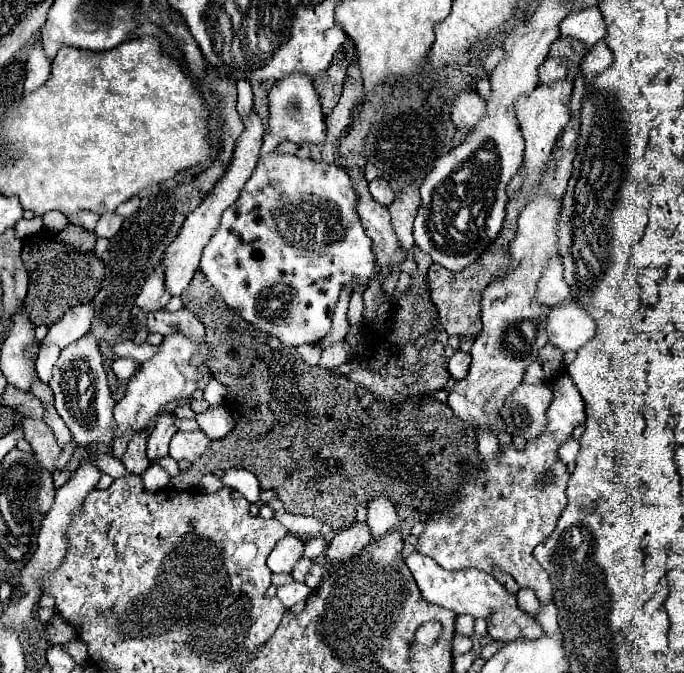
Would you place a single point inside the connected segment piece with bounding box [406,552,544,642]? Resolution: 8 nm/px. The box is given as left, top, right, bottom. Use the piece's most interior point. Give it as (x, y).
(480, 595)

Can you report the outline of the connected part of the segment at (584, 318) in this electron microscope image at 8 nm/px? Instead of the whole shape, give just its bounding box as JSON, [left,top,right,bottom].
[546,304,594,352]

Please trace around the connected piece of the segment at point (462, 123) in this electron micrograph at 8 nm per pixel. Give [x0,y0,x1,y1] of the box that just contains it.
[450,90,486,128]

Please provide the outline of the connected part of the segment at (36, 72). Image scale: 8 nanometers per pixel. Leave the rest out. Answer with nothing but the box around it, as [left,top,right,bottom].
[24,40,52,92]

